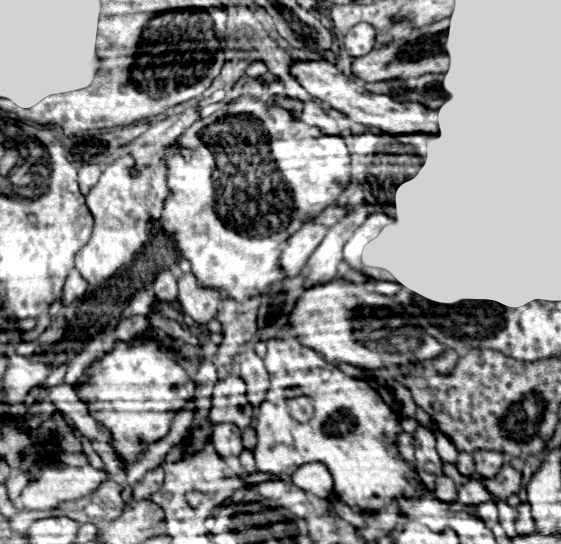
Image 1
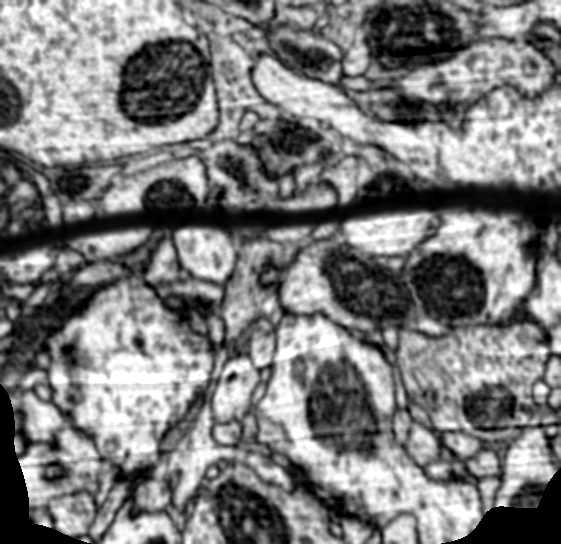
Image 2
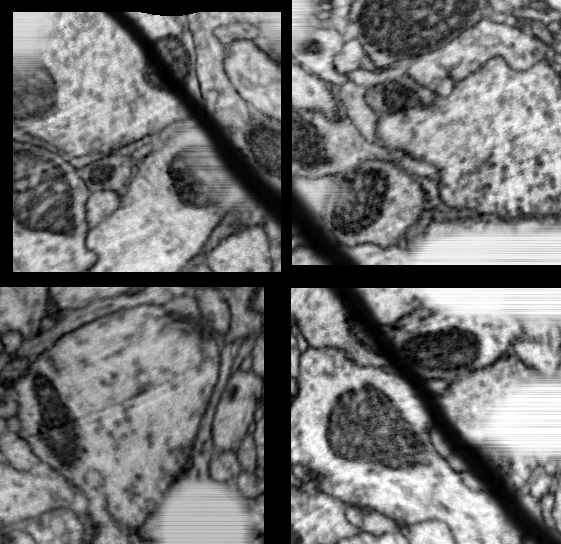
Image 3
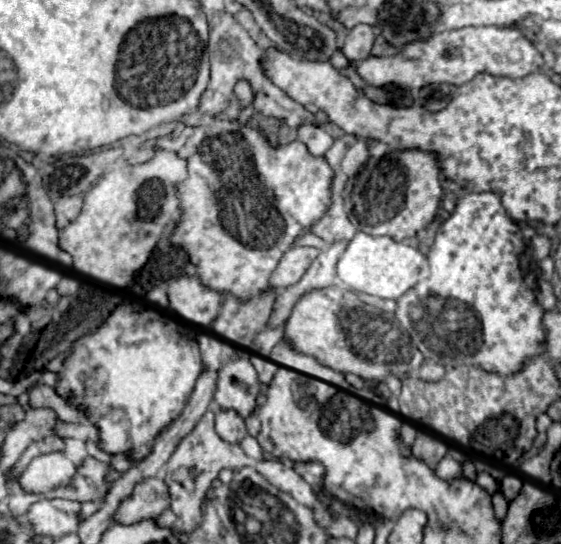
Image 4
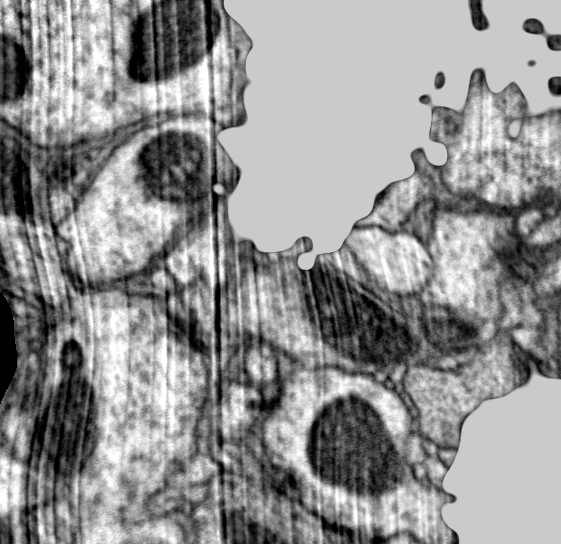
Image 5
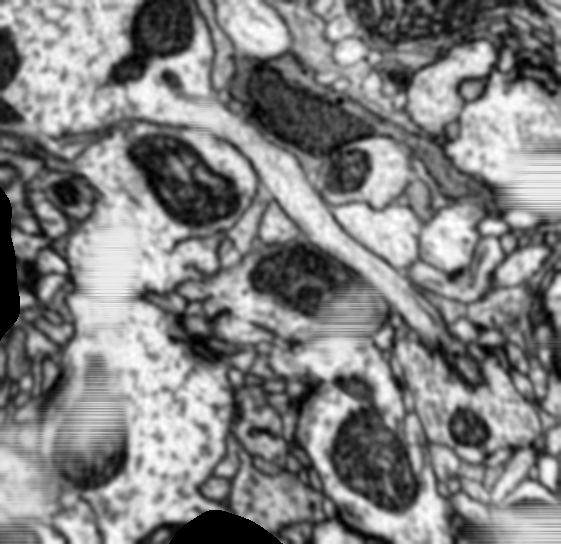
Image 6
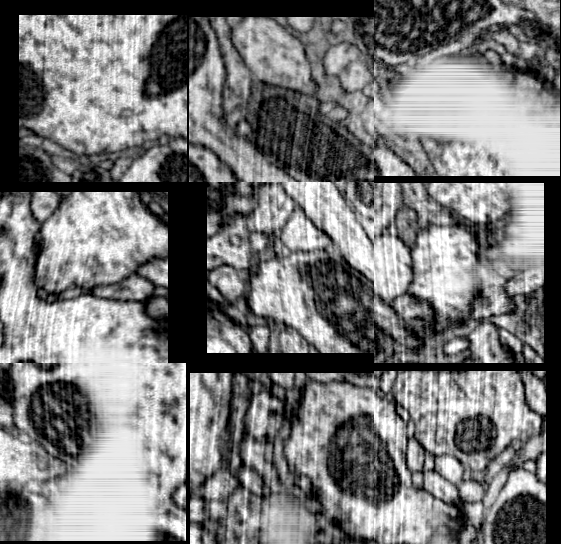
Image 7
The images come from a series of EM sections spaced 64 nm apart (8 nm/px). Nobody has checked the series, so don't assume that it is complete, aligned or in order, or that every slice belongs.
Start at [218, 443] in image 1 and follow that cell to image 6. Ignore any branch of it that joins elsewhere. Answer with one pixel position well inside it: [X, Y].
[264, 466]

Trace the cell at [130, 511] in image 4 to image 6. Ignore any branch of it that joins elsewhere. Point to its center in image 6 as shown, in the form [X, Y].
[217, 489]

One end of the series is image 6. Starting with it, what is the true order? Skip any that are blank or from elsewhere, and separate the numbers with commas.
6, 7, 5, 3, 2, 4, 1

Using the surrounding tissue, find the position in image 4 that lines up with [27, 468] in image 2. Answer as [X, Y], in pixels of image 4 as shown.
[17, 467]

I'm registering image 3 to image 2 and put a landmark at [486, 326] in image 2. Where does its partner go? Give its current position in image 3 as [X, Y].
[488, 377]

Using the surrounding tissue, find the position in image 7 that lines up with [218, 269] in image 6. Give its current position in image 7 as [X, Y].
[249, 262]

